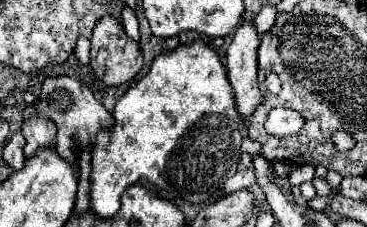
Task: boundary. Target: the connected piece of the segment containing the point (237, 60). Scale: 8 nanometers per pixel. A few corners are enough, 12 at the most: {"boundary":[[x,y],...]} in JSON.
{"boundary":[[243,21],[227,47],[227,75],[239,113],[261,103],[259,33]]}

